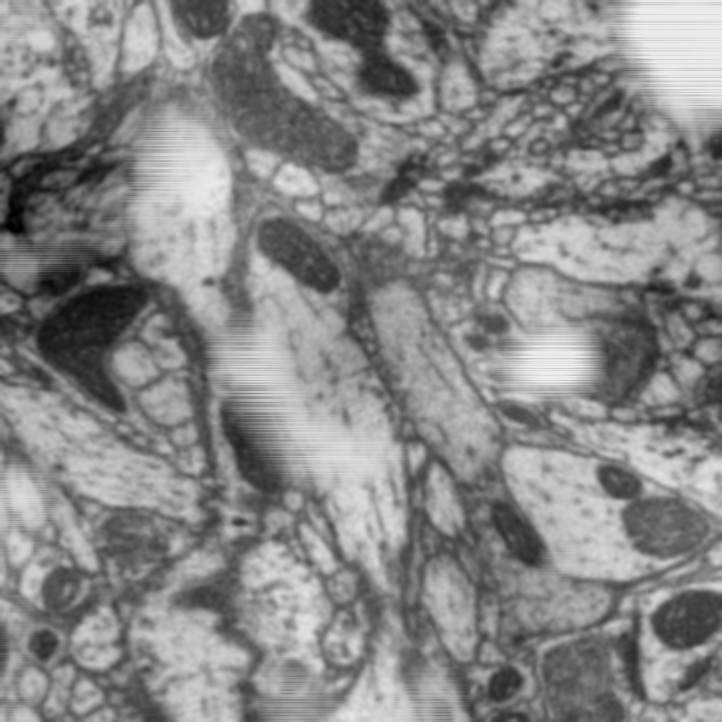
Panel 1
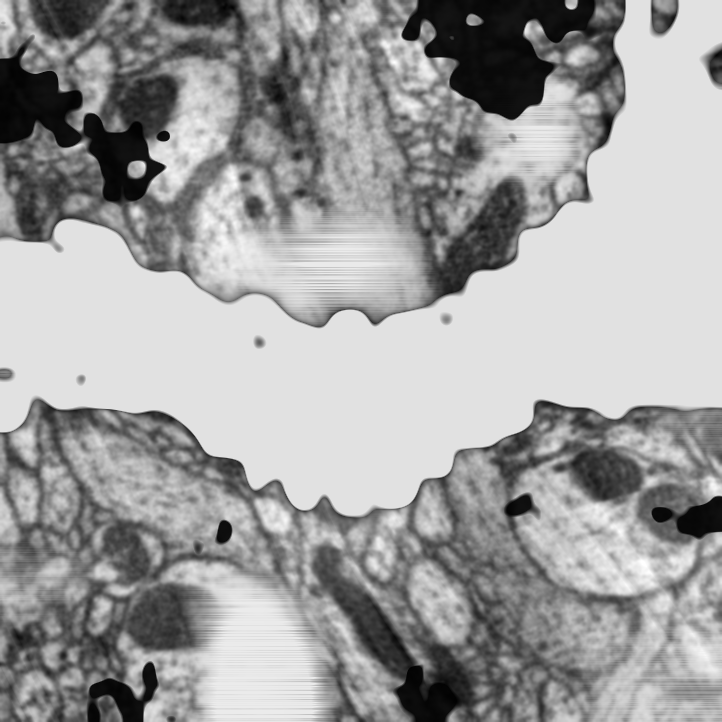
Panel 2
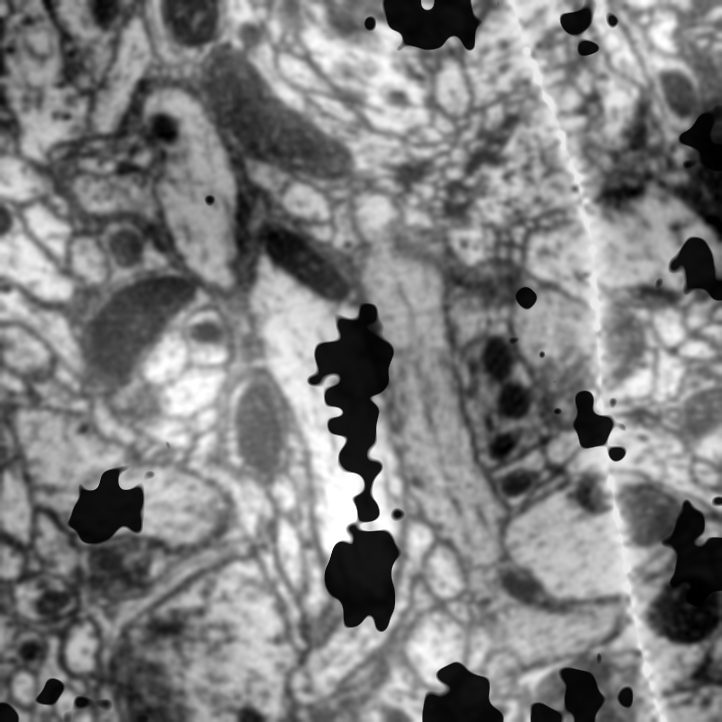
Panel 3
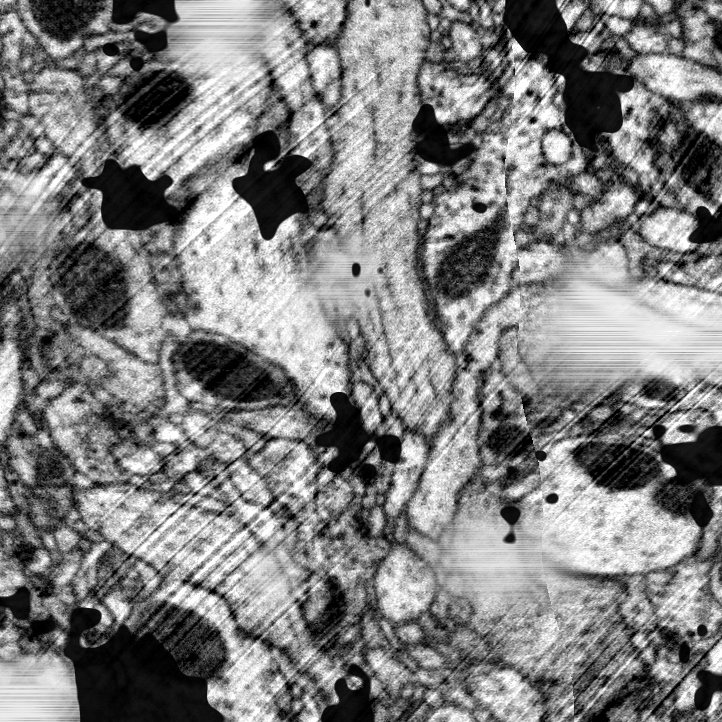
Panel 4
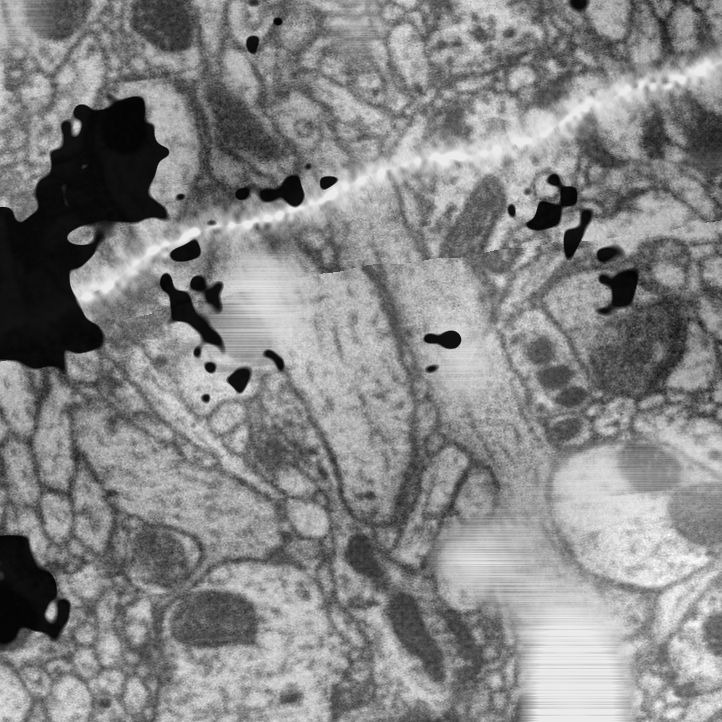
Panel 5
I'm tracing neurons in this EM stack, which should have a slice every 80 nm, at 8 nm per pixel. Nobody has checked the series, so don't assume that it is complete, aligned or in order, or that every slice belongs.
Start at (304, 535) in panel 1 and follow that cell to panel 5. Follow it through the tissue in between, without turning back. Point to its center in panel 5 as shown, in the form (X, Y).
(310, 521)

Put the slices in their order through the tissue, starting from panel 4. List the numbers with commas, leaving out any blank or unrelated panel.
4, 2, 5, 3, 1

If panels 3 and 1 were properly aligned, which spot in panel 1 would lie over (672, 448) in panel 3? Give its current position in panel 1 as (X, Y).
(706, 465)

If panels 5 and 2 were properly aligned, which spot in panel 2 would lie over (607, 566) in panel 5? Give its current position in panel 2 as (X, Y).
(586, 579)

